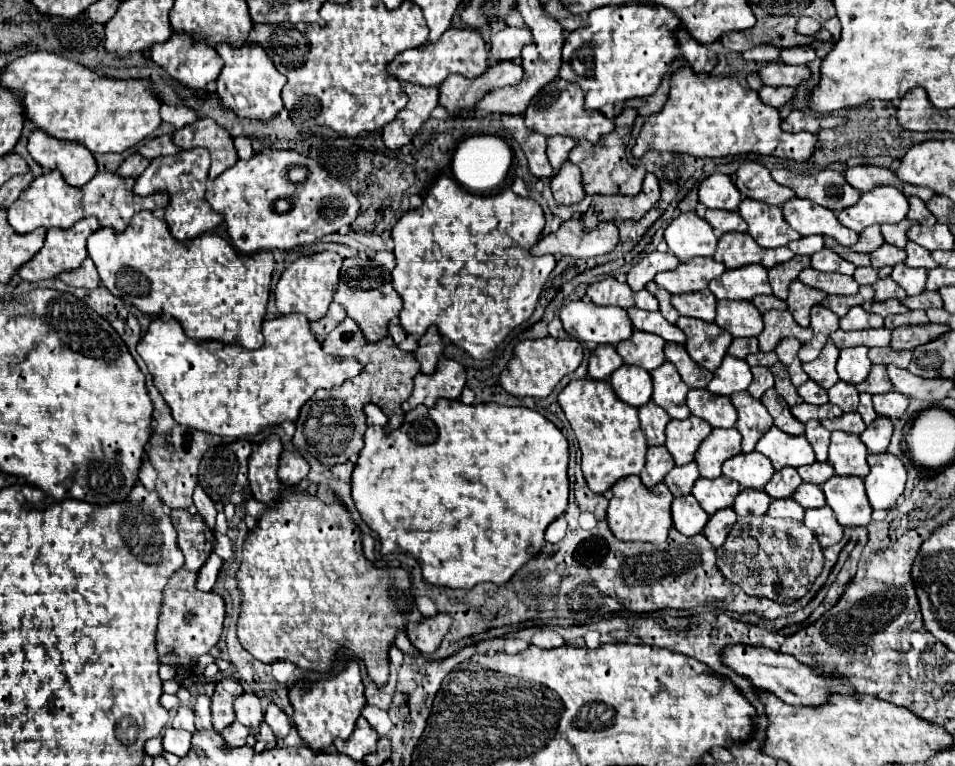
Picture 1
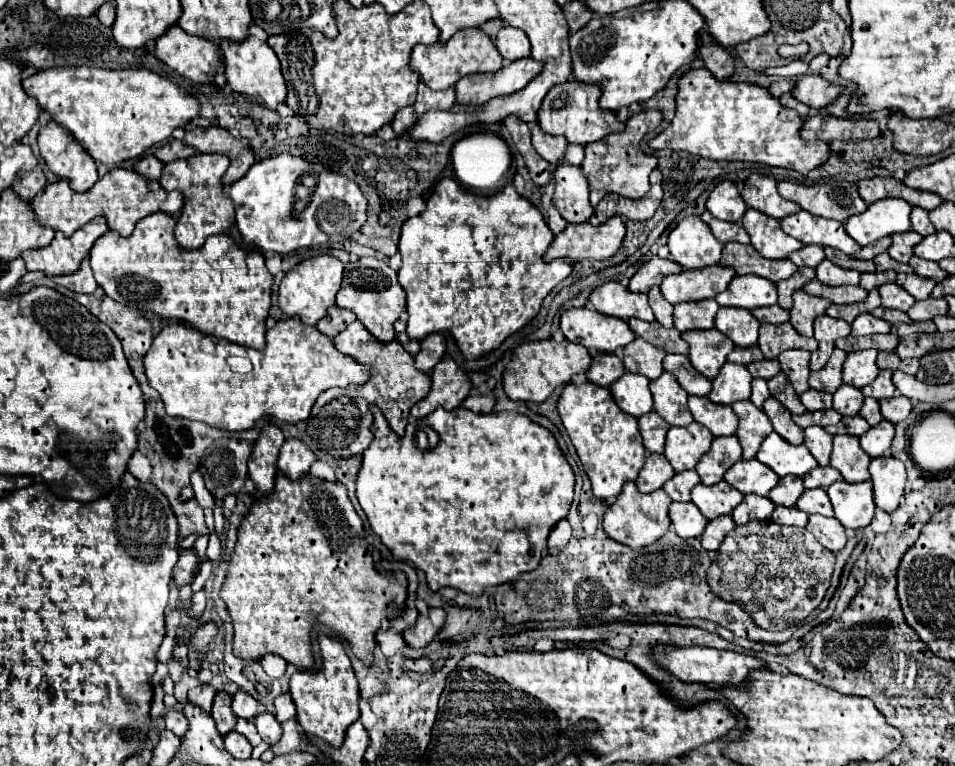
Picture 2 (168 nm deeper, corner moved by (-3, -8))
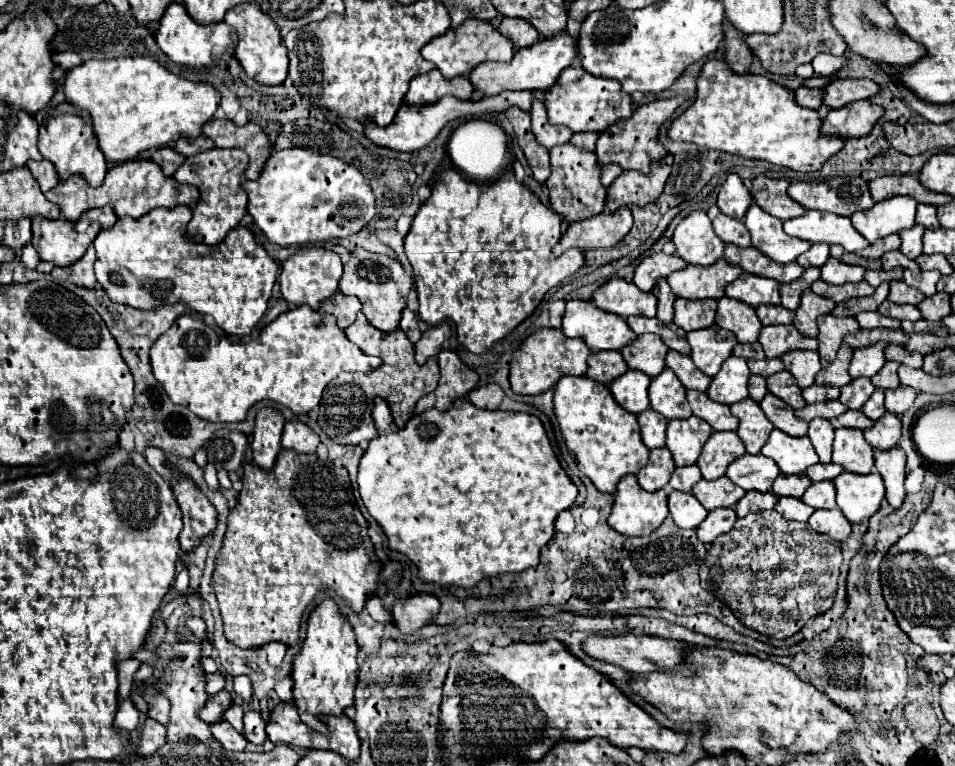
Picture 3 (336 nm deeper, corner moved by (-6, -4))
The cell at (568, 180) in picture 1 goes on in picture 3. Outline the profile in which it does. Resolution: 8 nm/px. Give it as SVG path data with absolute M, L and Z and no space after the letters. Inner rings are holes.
M571 143L559 145L549 153L551 153L551 175L545 181L545 185L549 189L551 209L563 217L569 217L569 221L581 221L601 213L605 207L607 189L601 185L601 165L597 155Z

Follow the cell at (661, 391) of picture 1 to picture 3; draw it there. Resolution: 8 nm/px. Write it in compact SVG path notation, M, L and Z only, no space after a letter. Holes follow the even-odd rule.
M665 367L657 377L651 379L649 401L651 409L659 411L667 419L687 419L675 415L691 415L689 403L685 399L685 387L669 367Z

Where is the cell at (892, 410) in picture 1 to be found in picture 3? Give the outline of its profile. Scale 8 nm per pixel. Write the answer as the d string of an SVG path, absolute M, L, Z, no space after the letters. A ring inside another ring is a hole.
M901 385L897 389L887 389L885 391L885 409L895 415L903 415L911 407L915 397L917 397L917 391L911 387L905 387L905 385Z

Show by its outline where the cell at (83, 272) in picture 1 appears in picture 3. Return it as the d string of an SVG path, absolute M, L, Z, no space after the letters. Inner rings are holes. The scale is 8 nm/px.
M89 247L87 253L77 263L73 263L69 267L55 267L51 271L51 275L55 281L69 281L69 283L75 283L79 287L93 289L93 287L97 287L93 263L95 263L95 249Z

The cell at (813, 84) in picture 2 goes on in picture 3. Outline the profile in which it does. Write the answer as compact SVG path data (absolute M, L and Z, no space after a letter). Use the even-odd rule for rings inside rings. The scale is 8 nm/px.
M837 79L825 87L825 105L831 109L845 107L855 101L865 101L877 95L881 89L871 79Z

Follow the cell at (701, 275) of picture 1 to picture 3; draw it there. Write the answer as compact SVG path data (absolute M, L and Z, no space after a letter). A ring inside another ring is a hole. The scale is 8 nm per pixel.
M719 259L711 267L687 265L667 277L673 293L687 299L719 299L725 295L725 285L735 281L743 271L725 259Z

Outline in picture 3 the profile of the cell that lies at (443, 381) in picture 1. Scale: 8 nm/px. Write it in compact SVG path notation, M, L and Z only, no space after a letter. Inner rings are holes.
M443 349L437 355L437 361L441 367L441 379L437 389L433 391L433 399L435 399L433 409L447 411L453 399L465 397L471 389L477 387L479 375L473 369L469 369L451 349ZM469 371L471 371L471 383L469 383Z

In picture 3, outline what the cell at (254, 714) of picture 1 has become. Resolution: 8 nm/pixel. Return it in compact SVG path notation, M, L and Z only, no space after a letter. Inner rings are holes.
M239 675L239 677L235 677L235 693L237 693L241 699L245 699L245 701L249 701L249 699L253 697L251 679L249 679L247 675Z

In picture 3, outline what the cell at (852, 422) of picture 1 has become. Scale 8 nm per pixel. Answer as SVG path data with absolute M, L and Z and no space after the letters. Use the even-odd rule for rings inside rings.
M847 411L839 417L831 419L831 425L835 429L839 427L857 427L857 429L869 429L873 425L873 421L869 417L865 417L861 411Z

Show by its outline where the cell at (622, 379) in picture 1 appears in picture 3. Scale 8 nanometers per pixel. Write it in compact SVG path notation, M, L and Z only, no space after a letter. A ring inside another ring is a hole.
M629 369L623 373L619 379L615 379L609 389L615 397L615 401L627 409L629 413L639 415L641 411L649 409L649 397L647 397L647 387L649 387L649 377L643 375L643 371Z

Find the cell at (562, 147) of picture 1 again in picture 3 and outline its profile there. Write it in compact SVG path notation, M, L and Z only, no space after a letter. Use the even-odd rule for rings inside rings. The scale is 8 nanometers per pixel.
M533 97L533 107L531 107L531 129L533 129L537 143L541 143L547 149L551 149L555 145L569 143L569 139L573 135L567 127L559 127L559 125L549 123L547 109L545 109L543 101L539 101L537 97Z

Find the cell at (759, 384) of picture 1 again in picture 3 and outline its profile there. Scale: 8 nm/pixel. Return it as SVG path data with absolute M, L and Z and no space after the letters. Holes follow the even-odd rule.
M751 375L751 377L749 377L749 397L759 403L765 395L767 395L765 377L761 377L761 375Z

